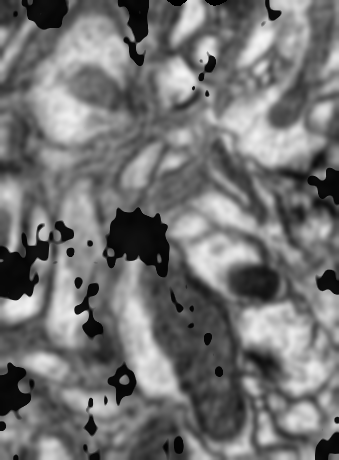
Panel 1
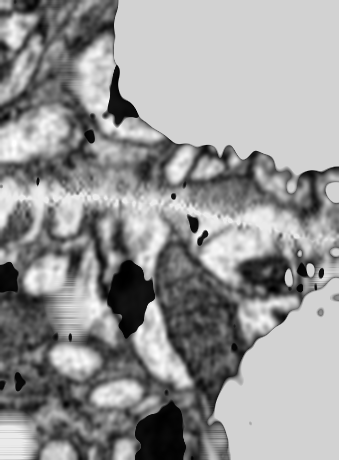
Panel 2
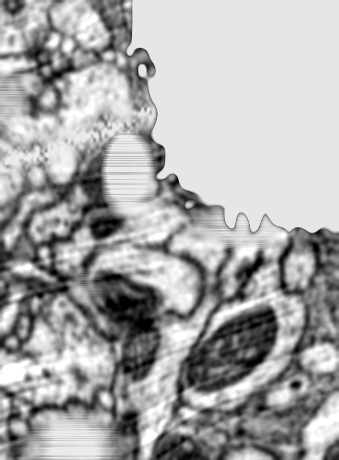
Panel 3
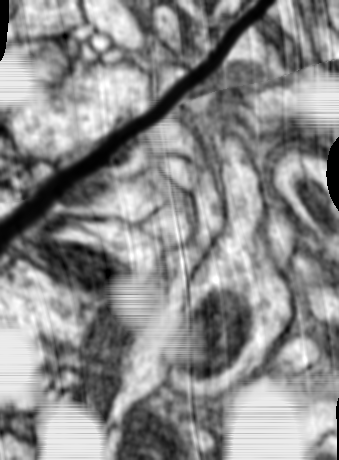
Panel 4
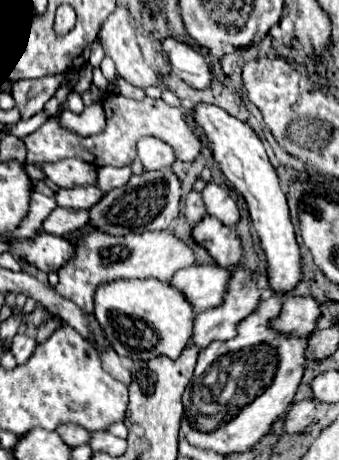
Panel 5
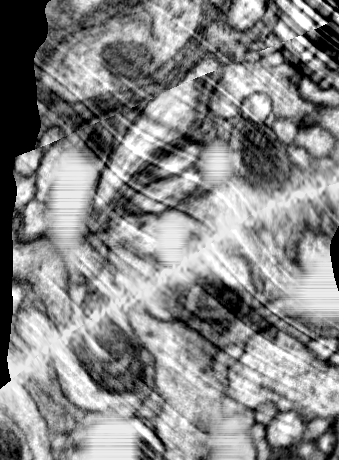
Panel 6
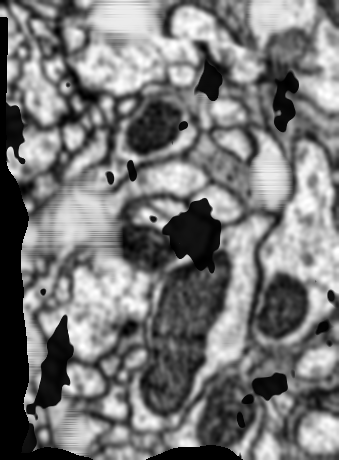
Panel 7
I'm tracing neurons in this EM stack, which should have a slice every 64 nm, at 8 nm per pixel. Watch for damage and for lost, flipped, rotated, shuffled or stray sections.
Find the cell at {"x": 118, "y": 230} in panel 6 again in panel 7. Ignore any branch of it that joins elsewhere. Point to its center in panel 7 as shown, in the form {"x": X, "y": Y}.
{"x": 217, "y": 203}

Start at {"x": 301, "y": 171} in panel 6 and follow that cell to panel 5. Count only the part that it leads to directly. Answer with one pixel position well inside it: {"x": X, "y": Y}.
{"x": 63, "y": 219}

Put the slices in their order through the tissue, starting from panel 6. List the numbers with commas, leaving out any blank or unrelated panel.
6, 5, 3, 4, 7, 1, 2

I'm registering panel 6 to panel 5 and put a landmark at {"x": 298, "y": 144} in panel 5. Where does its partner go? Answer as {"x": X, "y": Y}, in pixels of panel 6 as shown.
{"x": 143, "y": 74}

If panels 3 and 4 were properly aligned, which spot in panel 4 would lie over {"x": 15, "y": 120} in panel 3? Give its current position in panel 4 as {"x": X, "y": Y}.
{"x": 22, "y": 117}

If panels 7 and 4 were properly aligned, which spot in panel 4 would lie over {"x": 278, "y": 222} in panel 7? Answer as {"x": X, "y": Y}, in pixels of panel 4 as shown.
{"x": 213, "y": 244}

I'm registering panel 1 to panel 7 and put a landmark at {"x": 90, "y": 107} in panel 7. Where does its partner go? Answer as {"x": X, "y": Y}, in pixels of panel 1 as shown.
{"x": 302, "y": 191}

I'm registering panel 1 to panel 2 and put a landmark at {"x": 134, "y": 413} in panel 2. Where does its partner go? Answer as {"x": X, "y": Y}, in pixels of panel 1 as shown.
{"x": 125, "y": 426}

